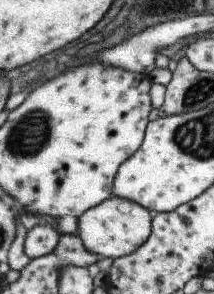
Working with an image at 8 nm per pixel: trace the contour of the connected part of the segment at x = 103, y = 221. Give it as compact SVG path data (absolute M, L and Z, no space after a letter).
M109 196L99 204L88 208L76 219L77 236L85 250L97 254L99 258L125 256L137 250L147 240L150 233L152 214L136 202L119 196Z

